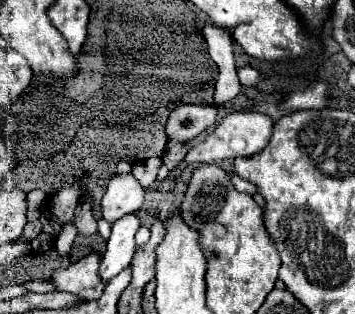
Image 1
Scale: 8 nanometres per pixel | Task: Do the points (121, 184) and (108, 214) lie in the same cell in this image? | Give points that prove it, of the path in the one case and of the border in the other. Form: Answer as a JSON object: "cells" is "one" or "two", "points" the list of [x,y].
{"cells":"one","points":[[115,200]]}

